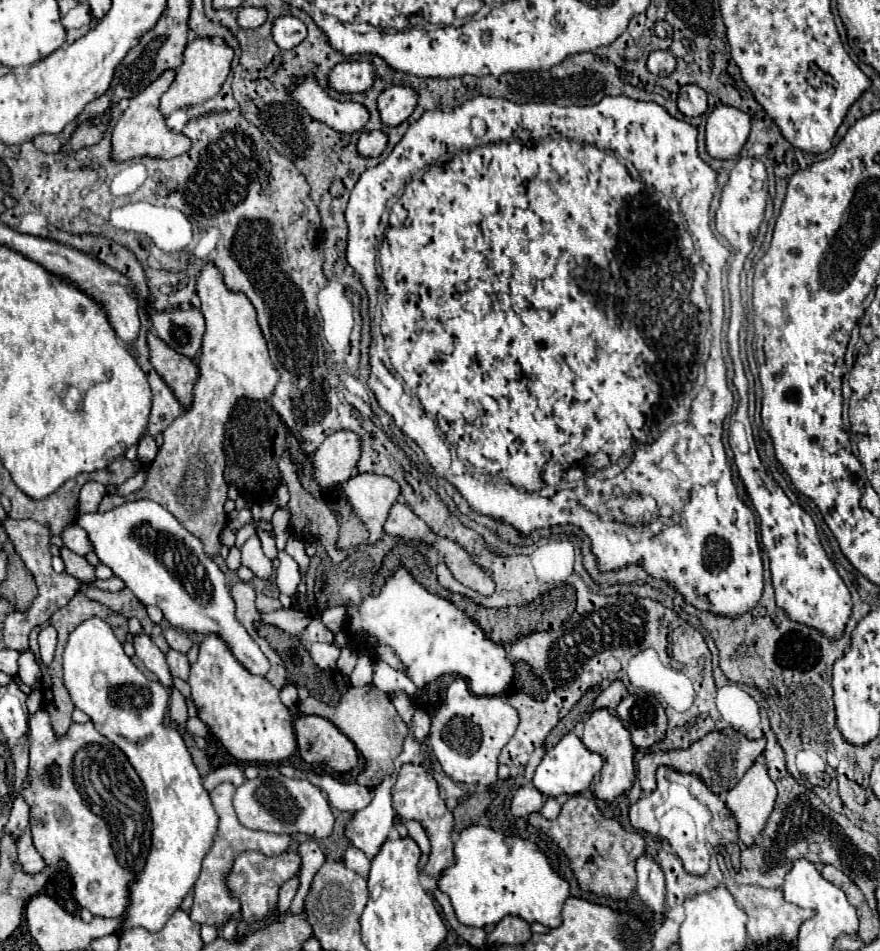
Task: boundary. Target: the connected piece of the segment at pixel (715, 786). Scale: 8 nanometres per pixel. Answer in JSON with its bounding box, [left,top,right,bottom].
[638,729,766,795]

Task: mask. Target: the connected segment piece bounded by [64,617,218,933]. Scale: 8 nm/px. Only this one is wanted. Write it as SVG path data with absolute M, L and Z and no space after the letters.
M90 617L70 633L64 649L64 685L74 705L90 717L108 741L124 751L146 787L152 815L152 845L142 873L128 887L130 903L122 915L120 931L144 927L156 933L194 887L200 863L216 835L218 815L202 787L184 739L168 723L170 689L158 681L148 681L136 669L106 621Z

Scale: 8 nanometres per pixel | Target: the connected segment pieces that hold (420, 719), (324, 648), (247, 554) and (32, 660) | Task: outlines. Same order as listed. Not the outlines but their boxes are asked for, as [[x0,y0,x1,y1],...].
[[414,709,430,743],[308,643,340,669],[240,535,274,581],[18,649,42,689]]

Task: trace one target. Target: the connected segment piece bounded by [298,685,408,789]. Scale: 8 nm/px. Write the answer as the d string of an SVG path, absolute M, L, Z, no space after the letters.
M374 685L350 687L336 707L330 707L314 697L308 697L306 701L302 701L298 705L298 709L304 715L320 715L320 717L328 719L356 745L356 749L366 759L366 767L358 775L360 785L374 789L384 781L384 777L388 777L394 771L394 759L402 753L402 745L404 745L404 737L406 737L408 729L406 729L404 721L400 719L398 711L394 709L390 697L384 691L380 691L378 687L374 687Z

